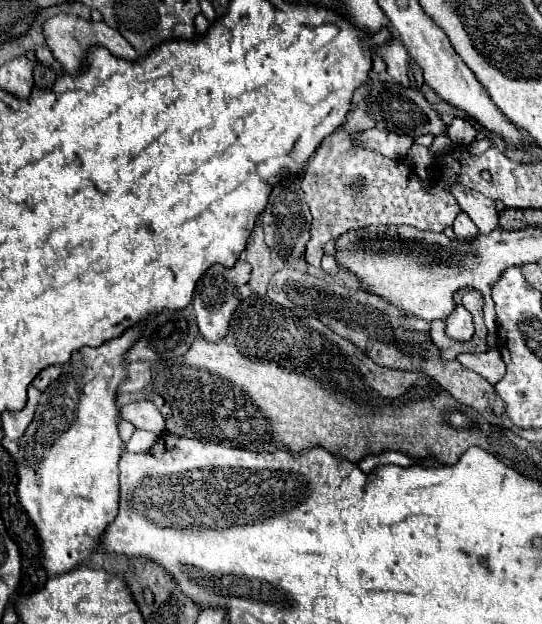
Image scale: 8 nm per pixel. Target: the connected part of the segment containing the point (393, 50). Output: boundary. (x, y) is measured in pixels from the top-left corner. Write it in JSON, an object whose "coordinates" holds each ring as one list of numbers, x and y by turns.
{"coordinates":[[399,40,387,44,387,48,379,48,379,52,383,56,383,60,387,62,387,72,393,78,393,82,401,84,401,86,409,86,409,76,407,76,407,60,409,54,403,48,403,44]]}

